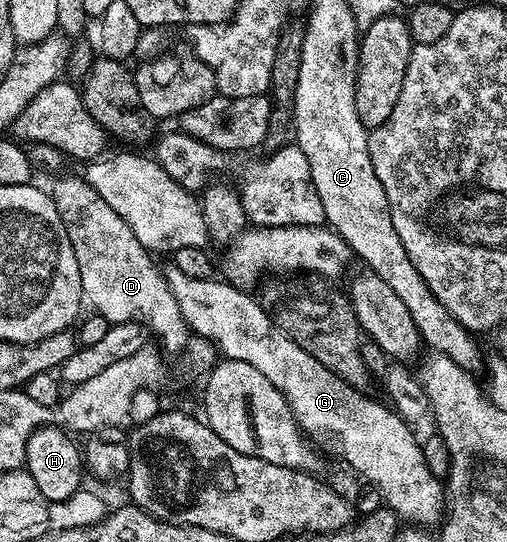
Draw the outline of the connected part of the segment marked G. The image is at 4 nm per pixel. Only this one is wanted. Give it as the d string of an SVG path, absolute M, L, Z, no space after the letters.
M173 266L166 269L165 279L167 289L173 294L188 329L196 337L210 340L220 357L237 362L249 362L249 366L254 366L261 374L265 374L265 378L269 378L269 382L273 382L273 386L281 390L304 437L310 438L316 445L324 444L331 452L339 451L343 455L344 462L353 471L360 472L383 495L382 503L390 508L396 517L403 519L404 516L407 519L404 521L415 526L431 526L427 524L440 523L445 512L444 481L440 477L438 480L431 473L422 446L415 441L414 434L407 429L410 428L408 421L404 420L398 412L392 410L386 403L383 405L370 400L370 395L358 392L356 388L346 384L340 376L333 374L333 370L321 366L321 362L317 362L313 354L301 350L301 346L297 346L297 342L293 342L289 334L285 334L277 327L275 319L264 310L262 303L256 297L255 300L251 297L250 291L234 288L223 278L209 280L188 278Z

